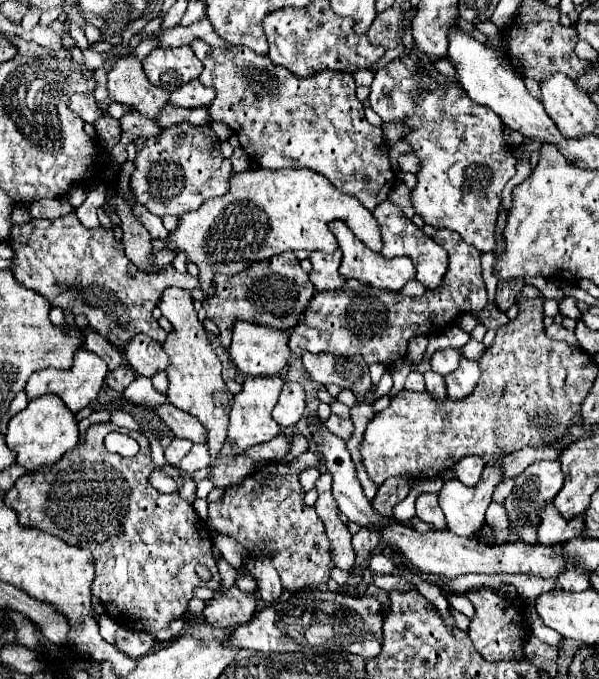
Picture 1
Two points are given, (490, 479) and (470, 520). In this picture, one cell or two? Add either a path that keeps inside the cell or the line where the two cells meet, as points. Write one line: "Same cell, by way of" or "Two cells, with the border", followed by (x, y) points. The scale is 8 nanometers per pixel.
Same cell, by way of (473, 509)

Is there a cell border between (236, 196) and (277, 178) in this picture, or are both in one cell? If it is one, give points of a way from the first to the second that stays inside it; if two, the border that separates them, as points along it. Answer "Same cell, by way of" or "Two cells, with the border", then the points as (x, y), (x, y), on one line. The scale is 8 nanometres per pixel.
Same cell, by way of (270, 178)

